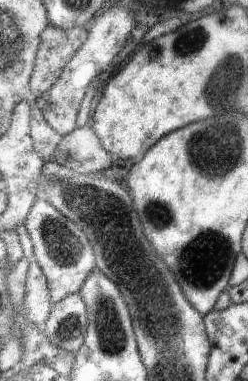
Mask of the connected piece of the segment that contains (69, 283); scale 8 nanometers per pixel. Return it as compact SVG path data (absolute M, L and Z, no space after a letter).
M36 199L27 215L26 229L33 243L33 258L45 273L53 304L81 291L82 284L96 267L96 251L90 247L89 236L47 200Z

